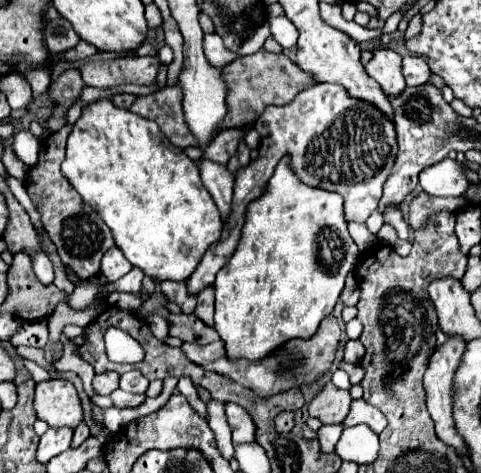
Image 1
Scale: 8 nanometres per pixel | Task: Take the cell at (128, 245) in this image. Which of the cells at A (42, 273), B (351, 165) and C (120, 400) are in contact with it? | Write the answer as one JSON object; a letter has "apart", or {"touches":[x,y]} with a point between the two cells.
{"A":"apart","B":{"touches":[206,250]},"C":"apart"}

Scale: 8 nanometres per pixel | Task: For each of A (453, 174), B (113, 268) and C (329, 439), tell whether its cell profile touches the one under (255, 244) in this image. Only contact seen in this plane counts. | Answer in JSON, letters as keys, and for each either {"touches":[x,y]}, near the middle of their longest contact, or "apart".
{"A":"apart","B":"apart","C":"apart"}

